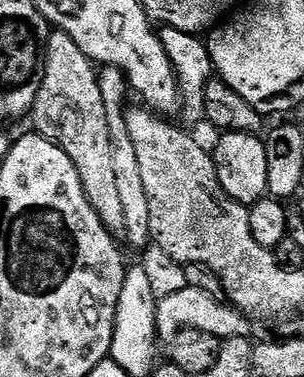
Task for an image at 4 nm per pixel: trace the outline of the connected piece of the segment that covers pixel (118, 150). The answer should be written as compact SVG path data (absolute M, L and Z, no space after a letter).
M105 66L98 71L101 100L105 104L105 112L109 120L109 132L115 159L113 160L113 173L117 179L117 189L123 212L125 212L125 239L136 252L148 249L151 242L151 229L149 228L149 196L145 196L145 184L141 181L141 170L137 168L137 156L133 152L133 142L129 140L125 105L123 101L129 95L127 78L116 66Z

